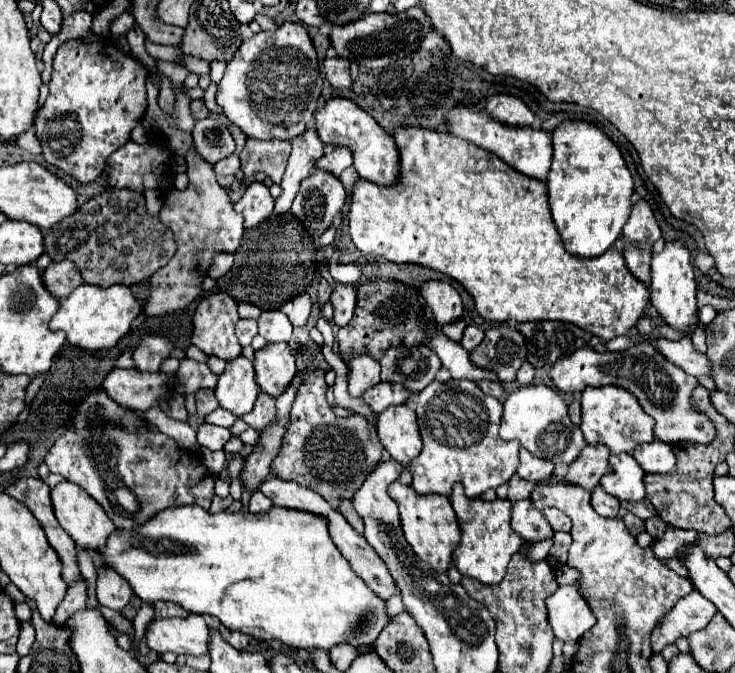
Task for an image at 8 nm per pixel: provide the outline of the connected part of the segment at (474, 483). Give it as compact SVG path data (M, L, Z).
M449 380L449 382L433 382L425 390L419 392L415 400L415 412L417 412L417 424L423 438L423 450L421 454L411 460L409 470L413 474L413 488L417 494L451 494L451 486L455 482L461 482L465 486L465 494L469 498L481 496L489 488L499 488L503 482L507 482L519 464L519 444L517 440L501 440L499 438L499 420L503 414L503 404L481 392L475 382L469 380Z

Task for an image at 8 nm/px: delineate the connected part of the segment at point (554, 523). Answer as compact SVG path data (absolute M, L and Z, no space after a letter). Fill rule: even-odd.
M545 508L543 514L549 520L553 530L565 530L565 532L571 530L571 520L569 520L569 516L565 516L565 512L561 512L557 508Z

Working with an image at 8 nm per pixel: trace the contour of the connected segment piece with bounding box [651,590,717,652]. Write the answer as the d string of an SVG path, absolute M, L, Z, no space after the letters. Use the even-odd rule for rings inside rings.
M691 590L687 596L677 600L671 612L655 626L651 634L651 646L661 652L663 646L673 644L679 636L689 636L691 632L705 628L709 620L717 614L711 600L705 600L701 592Z

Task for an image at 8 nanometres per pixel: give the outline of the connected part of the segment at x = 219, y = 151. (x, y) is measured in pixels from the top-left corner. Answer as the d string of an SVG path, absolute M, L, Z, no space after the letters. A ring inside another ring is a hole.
M215 118L197 120L197 124L195 124L191 134L195 138L195 144L197 144L197 150L199 150L201 156L213 156L213 158L221 156L221 158L227 158L235 150L233 136Z

